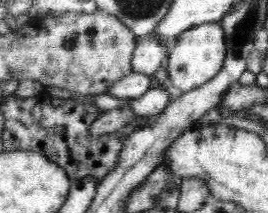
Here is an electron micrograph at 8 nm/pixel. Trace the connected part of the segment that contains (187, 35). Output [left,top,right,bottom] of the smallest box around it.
[167,22,226,93]

